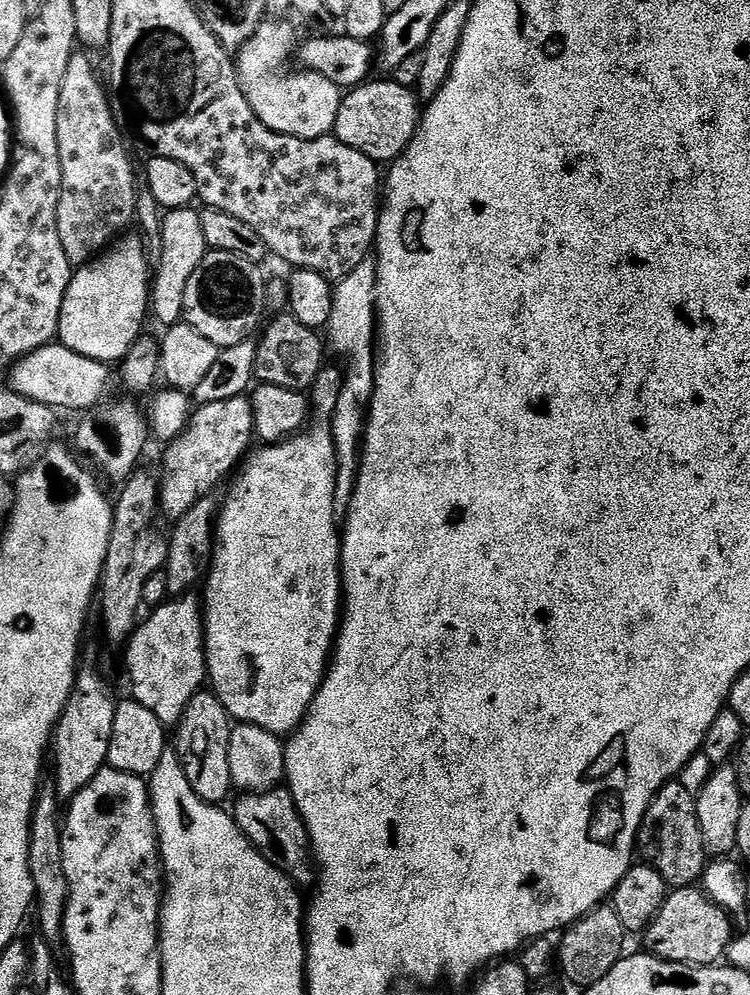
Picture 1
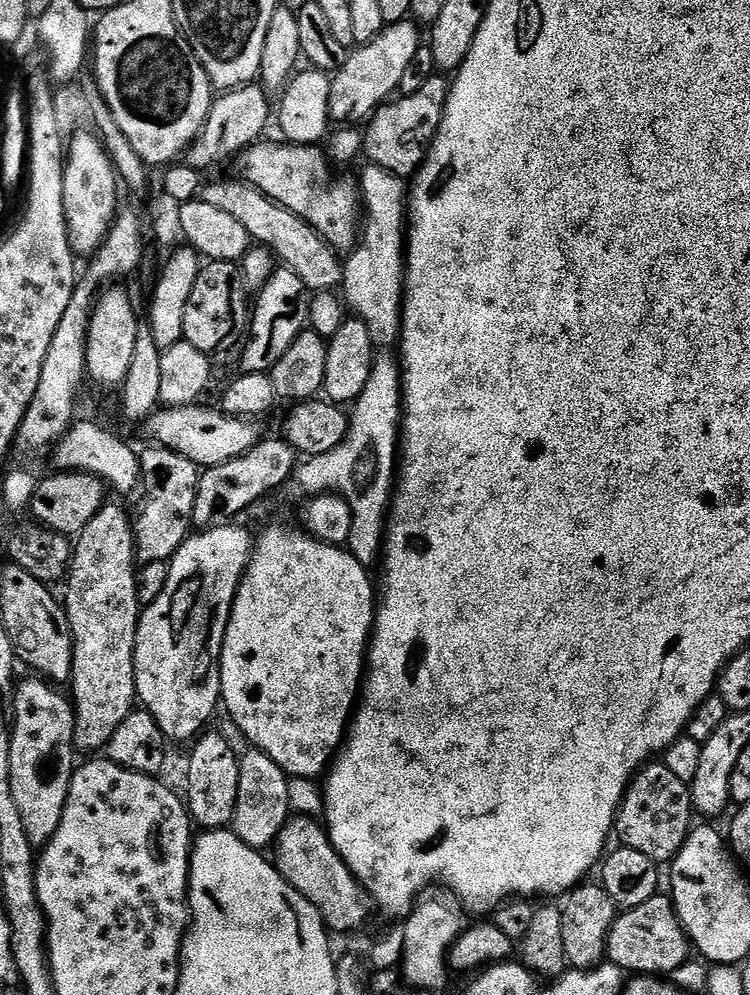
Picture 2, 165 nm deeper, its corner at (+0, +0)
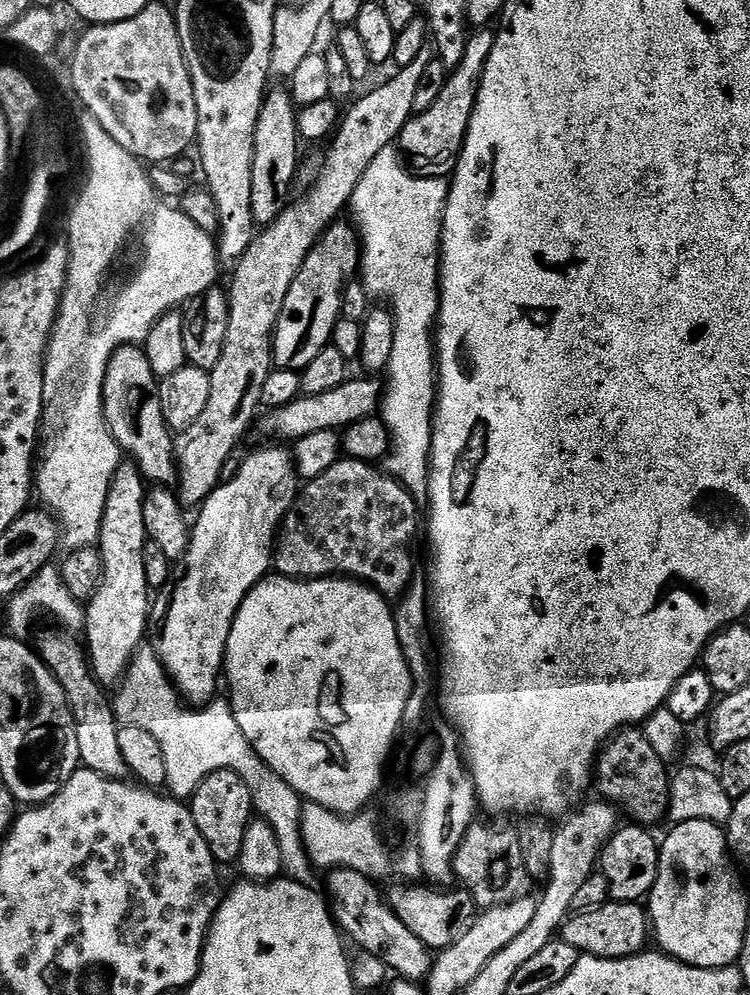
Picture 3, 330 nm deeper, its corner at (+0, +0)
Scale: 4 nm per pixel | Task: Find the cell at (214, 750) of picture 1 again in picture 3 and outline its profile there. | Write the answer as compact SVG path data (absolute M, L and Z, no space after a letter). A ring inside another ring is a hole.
M228 766L210 774L190 797L190 807L194 823L198 830L202 830L202 838L206 838L216 861L221 865L235 865L242 854L242 840L246 838L248 823L254 818L251 794L242 779L232 773Z

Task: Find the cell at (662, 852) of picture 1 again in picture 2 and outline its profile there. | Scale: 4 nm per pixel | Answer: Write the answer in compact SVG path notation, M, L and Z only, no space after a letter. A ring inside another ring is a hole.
M649 762L628 783L624 801L616 813L614 836L623 847L639 850L655 864L664 866L675 860L694 827L692 789L663 762Z

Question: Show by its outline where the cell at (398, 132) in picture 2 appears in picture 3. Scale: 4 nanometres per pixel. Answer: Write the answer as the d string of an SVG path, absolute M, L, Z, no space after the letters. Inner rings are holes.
M485 26L473 31L466 42L466 54L462 54L462 62L458 62L458 66L449 71L448 80L442 86L442 94L438 94L434 106L430 106L430 110L425 112L413 114L401 130L398 148L413 173L441 178L449 175L449 165L460 156L464 145L482 74L486 70L486 62L495 41L496 32L491 27ZM444 164L448 164L448 168Z

